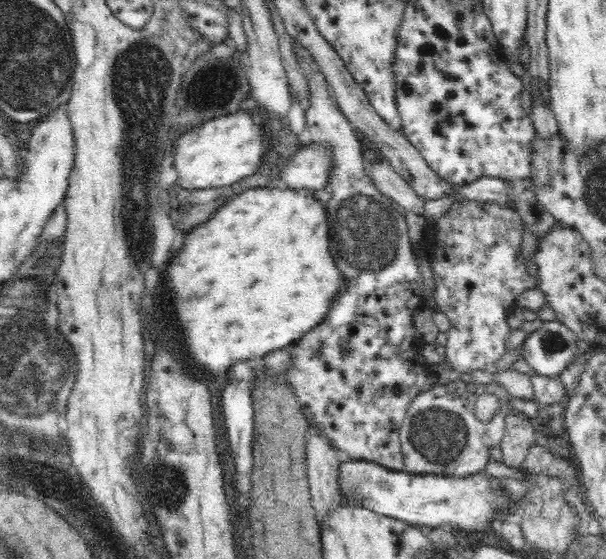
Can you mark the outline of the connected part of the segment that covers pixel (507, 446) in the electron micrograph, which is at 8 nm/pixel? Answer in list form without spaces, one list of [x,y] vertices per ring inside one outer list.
[[[513,412],[505,419],[505,436],[500,446],[503,463],[513,469],[521,469],[525,462],[528,448],[537,440],[536,422],[524,413]]]

